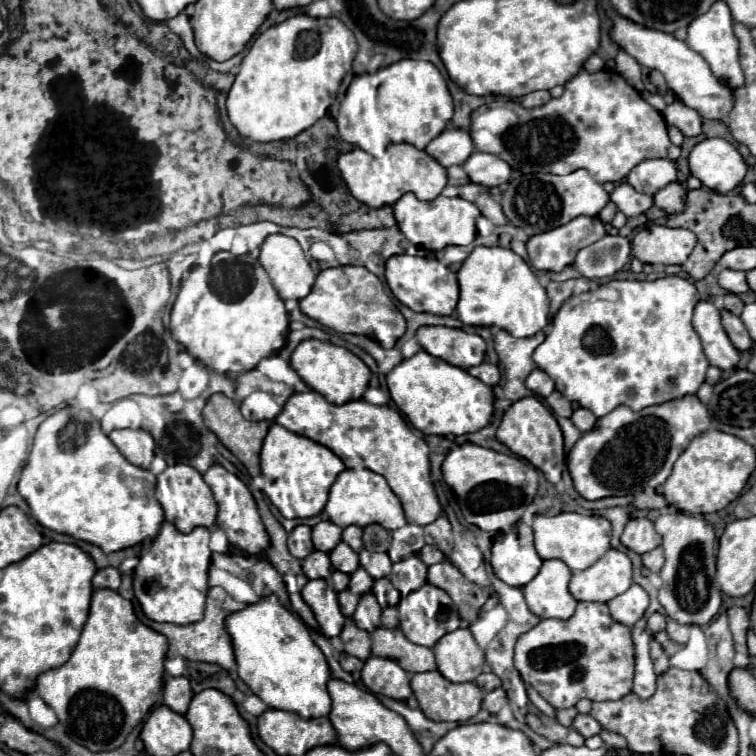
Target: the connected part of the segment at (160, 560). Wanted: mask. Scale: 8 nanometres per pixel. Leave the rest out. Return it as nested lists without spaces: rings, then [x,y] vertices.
[[[172,523],[162,525],[158,537],[134,569],[134,595],[148,619],[176,625],[188,625],[202,619],[208,595],[208,539],[210,533],[206,527],[196,527],[192,533],[180,533]]]

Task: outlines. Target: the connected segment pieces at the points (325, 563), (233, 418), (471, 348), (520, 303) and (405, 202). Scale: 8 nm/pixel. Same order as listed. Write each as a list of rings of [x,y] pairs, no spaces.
[[[312,551],[302,561],[302,571],[308,579],[328,579],[332,575],[332,565],[330,565],[330,559],[328,559],[328,553]]]
[[[216,393],[216,395],[212,395],[212,397],[208,399],[208,403],[206,403],[202,415],[204,415],[206,427],[208,427],[212,433],[216,433],[218,439],[222,441],[222,445],[226,445],[226,447],[244,463],[244,467],[248,469],[248,473],[250,473],[252,477],[260,475],[260,461],[258,461],[258,455],[260,455],[260,447],[262,447],[262,441],[264,441],[264,437],[266,437],[266,433],[268,433],[270,423],[268,423],[268,421],[246,421],[246,419],[242,417],[238,405],[236,405],[232,399],[228,399],[226,395],[222,395],[222,393]]]
[[[420,327],[416,339],[430,355],[462,369],[470,369],[484,361],[486,341],[480,335],[472,335],[462,329]]]
[[[474,247],[458,271],[458,319],[474,327],[500,327],[514,337],[530,337],[548,325],[548,295],[526,261],[504,247]]]
[[[406,193],[394,203],[394,217],[398,221],[400,231],[418,247],[426,247],[430,251],[440,251],[448,245],[470,245],[476,237],[476,219],[480,217],[480,209],[462,199],[462,197],[444,197],[438,195],[434,201],[418,201],[412,193]]]

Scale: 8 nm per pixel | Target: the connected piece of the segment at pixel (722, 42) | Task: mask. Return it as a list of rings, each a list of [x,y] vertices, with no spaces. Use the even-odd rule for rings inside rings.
[[[716,1],[710,7],[708,13],[696,17],[688,25],[688,39],[686,39],[686,43],[688,43],[688,47],[692,51],[700,53],[708,61],[714,77],[722,85],[728,85],[732,81],[732,85],[730,85],[732,91],[744,85],[744,73],[742,73],[740,61],[738,61],[738,39],[736,39],[736,35],[732,31],[732,17],[730,17],[730,9],[728,9],[726,1]]]

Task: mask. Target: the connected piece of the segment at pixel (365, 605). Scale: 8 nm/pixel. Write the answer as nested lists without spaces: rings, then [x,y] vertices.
[[[372,593],[360,597],[360,603],[352,615],[352,621],[368,633],[380,627],[380,605],[376,603],[376,597]]]

